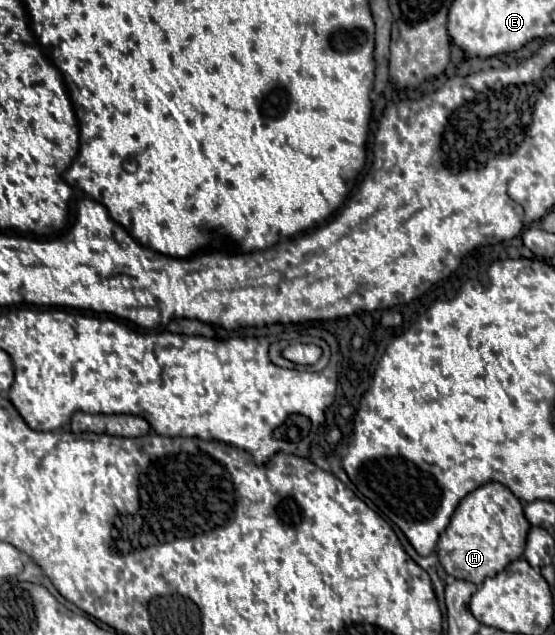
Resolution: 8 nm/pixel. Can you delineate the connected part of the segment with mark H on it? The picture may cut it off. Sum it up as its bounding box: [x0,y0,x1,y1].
[437,483,529,585]

